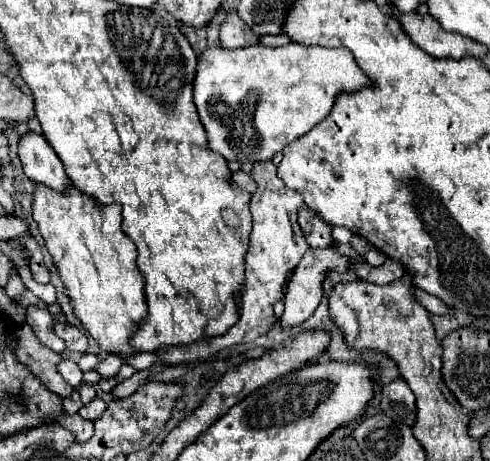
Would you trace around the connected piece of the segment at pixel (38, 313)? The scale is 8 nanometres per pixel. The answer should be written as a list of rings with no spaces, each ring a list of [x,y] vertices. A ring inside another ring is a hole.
[[[29,307],[29,309],[27,309],[27,325],[35,331],[35,335],[39,337],[39,341],[41,341],[45,347],[49,347],[49,349],[55,351],[55,353],[63,353],[63,351],[65,351],[63,341],[61,341],[61,339],[55,335],[55,331],[53,331],[55,321],[53,321],[53,317],[51,317],[51,313],[49,313],[47,309]]]

